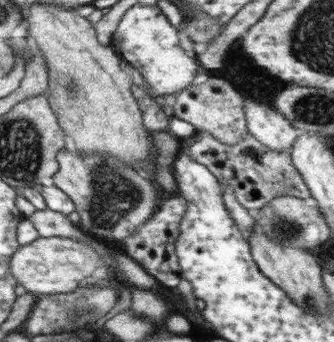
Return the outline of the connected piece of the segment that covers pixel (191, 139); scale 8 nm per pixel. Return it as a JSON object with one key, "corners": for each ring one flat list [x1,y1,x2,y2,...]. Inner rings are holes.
{"corners":[[192,133,182,139,182,147,189,147,192,159,204,164,208,172,218,181,220,191,227,186,234,191,234,199,240,205,246,207,248,211,254,212,258,208,266,208,266,202,278,196,290,196,306,199,311,195,303,183,302,176,292,165,290,153,278,154,266,150,256,139,248,133,240,144,234,146,224,146,215,141,210,135,204,133]]}

